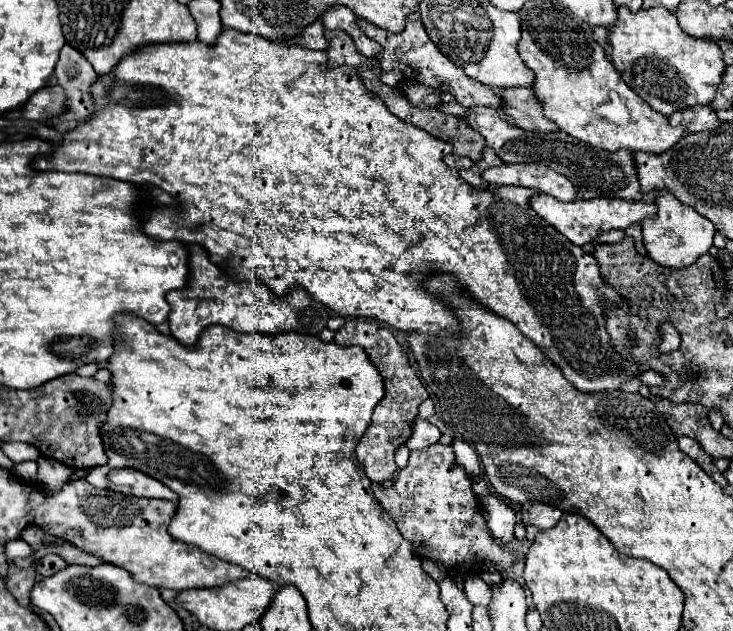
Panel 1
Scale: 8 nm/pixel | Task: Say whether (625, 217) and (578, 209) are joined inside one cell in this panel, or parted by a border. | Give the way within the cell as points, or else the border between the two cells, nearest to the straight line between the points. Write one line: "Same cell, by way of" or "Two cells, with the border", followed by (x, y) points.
Same cell, by way of (602, 215)

